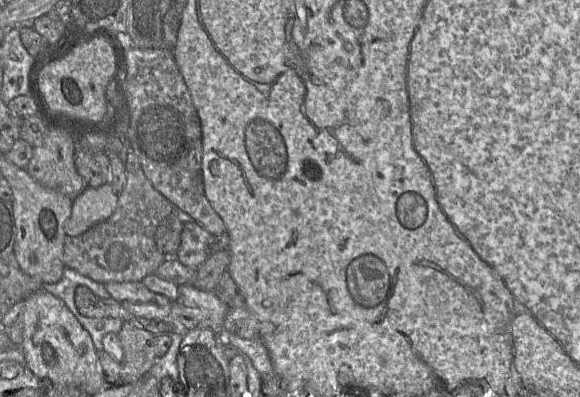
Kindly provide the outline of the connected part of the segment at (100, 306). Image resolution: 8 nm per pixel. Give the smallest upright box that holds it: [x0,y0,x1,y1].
[75,286,134,321]

